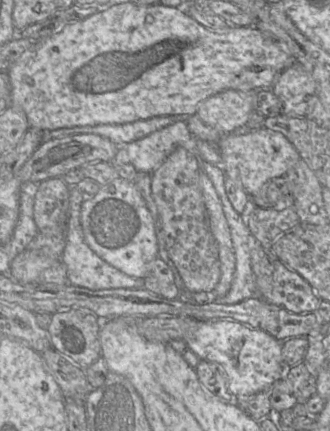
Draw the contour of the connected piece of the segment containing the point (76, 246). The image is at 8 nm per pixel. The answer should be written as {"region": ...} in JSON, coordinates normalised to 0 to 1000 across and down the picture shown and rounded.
{"region":[[[224,429],[212,445],[209,506],[200,524],[197,575],[185,601],[203,622],[212,659],[276,673],[330,668],[430,668],[433,645],[397,643],[306,601],[258,561],[242,513],[245,476],[255,469],[248,443]]]}

